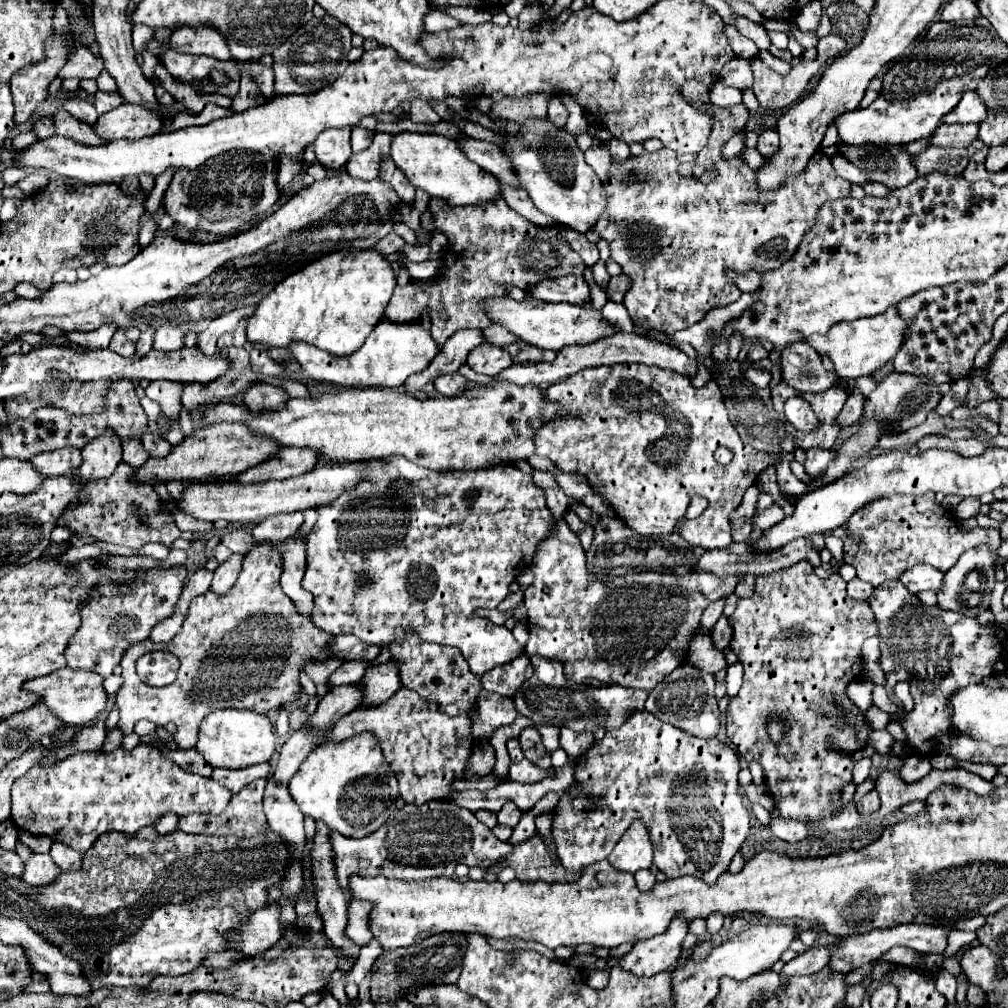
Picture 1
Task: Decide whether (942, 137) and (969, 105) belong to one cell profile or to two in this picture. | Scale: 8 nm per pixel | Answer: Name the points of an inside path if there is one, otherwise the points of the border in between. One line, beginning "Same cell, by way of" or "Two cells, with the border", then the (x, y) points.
Two cells, with the border (941, 124), (950, 125), (955, 123), (976, 123), (979, 125)

